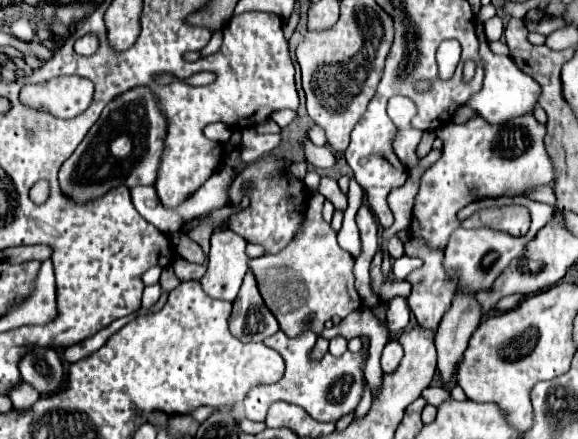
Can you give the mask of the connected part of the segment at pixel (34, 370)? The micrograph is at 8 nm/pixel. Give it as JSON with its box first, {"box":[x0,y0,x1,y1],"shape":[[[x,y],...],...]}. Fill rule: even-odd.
{"box":[20,348,66,396],"shape":[[[34,348],[26,358],[20,362],[20,372],[24,382],[34,386],[40,396],[54,394],[64,386],[66,380],[66,368],[62,364],[62,358],[52,348]]]}

